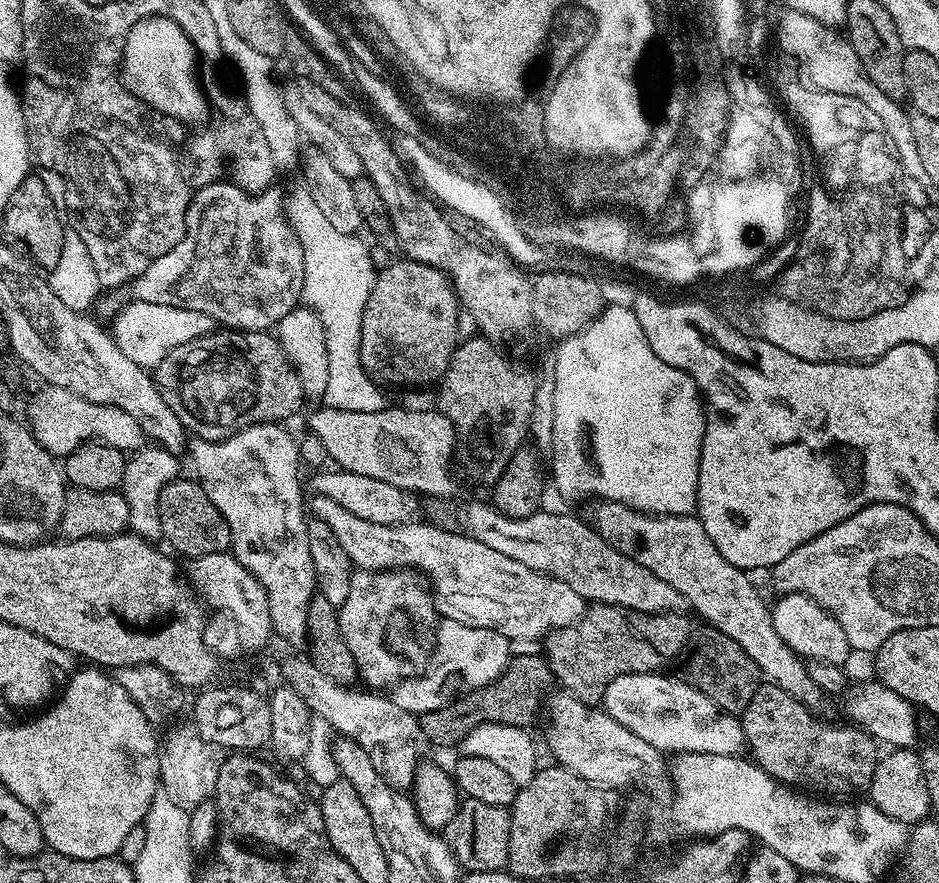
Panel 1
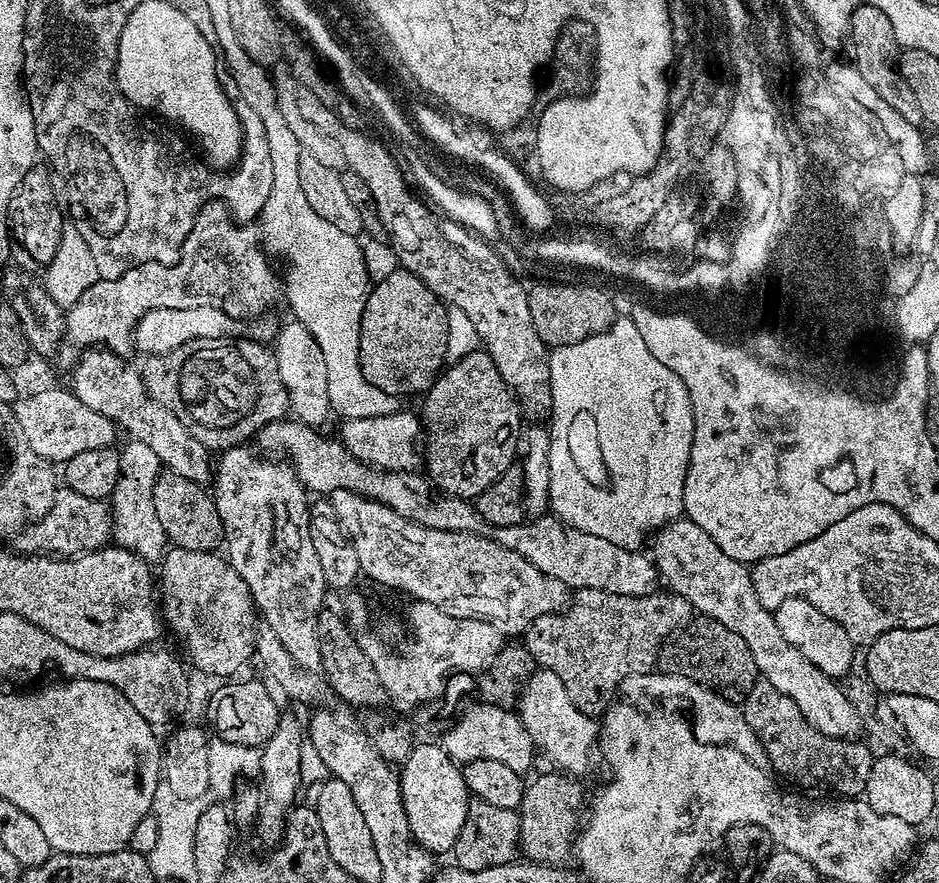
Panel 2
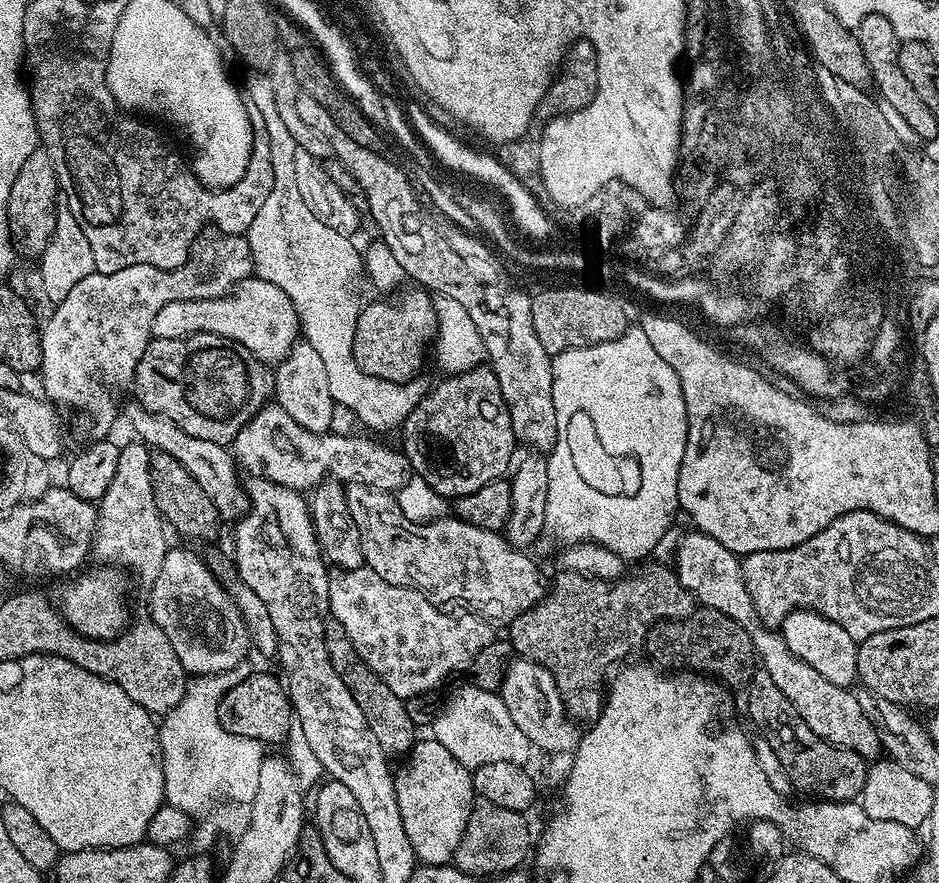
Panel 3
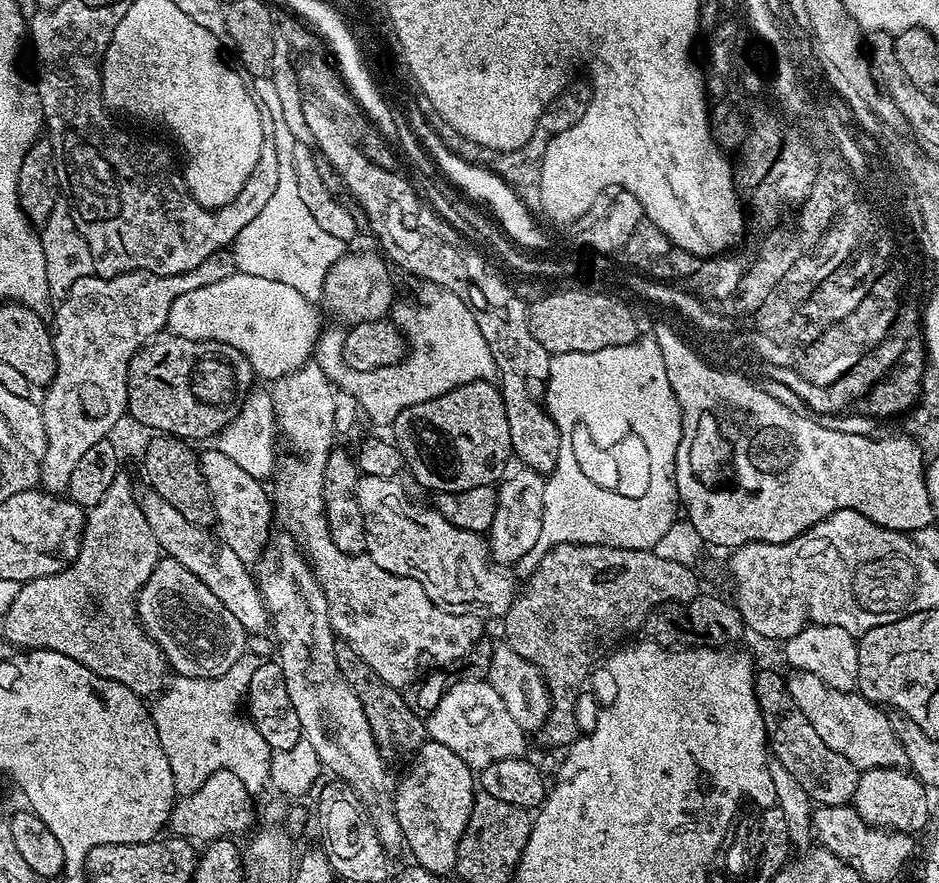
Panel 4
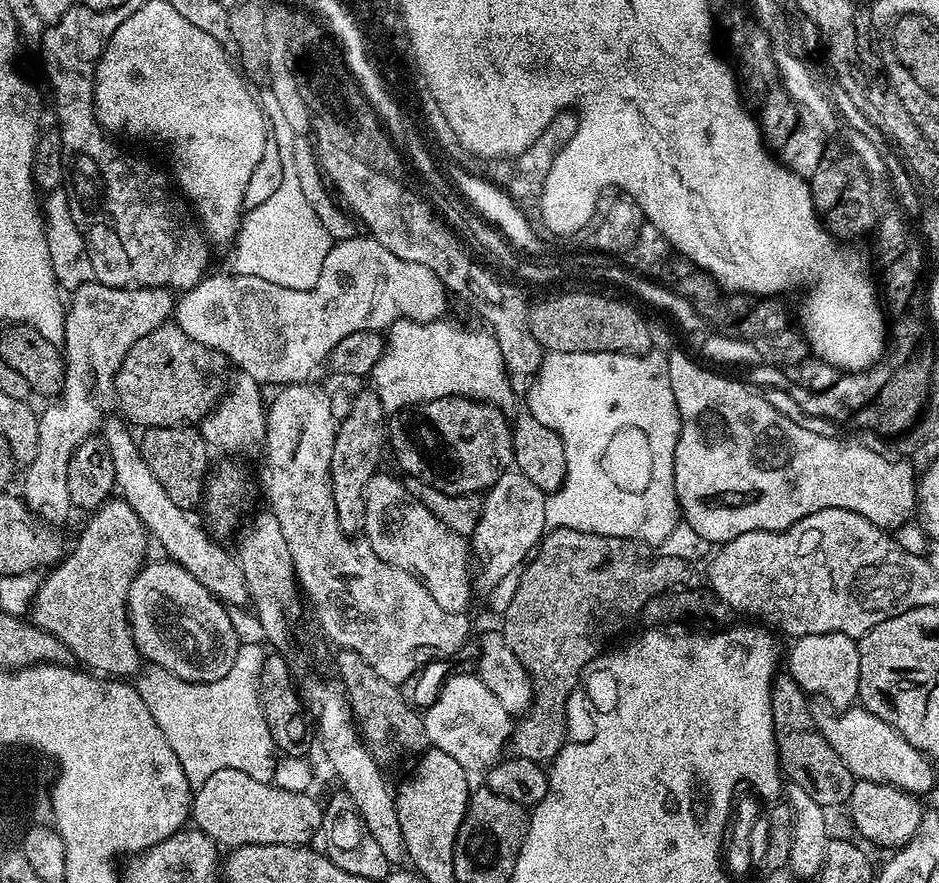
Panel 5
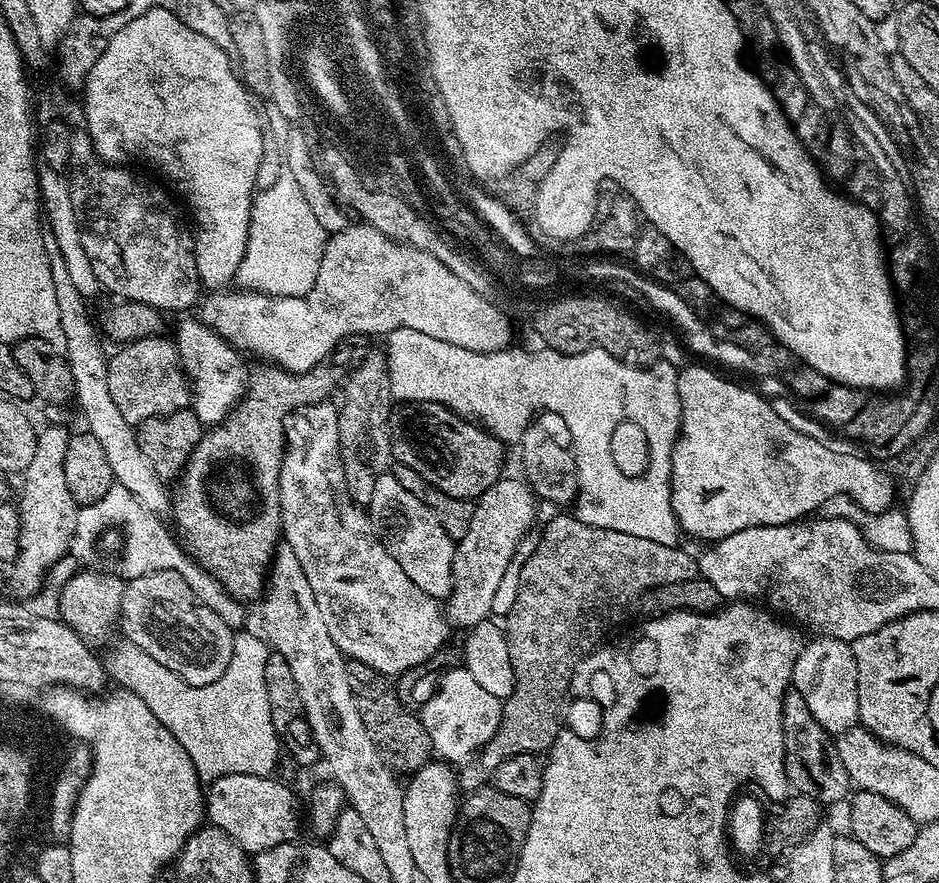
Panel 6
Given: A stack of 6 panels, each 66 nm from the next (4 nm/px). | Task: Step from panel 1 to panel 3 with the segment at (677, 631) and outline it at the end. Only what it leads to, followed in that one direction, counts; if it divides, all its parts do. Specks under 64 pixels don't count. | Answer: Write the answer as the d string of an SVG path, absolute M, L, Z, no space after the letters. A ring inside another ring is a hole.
M647 564L643 565L645 568L637 576L625 574L615 582L596 580L592 576L583 576L577 572L561 571L560 577L553 584L551 581L544 599L507 625L506 636L510 641L511 651L517 657L533 660L535 664L550 670L564 703L565 713L577 721L594 722L600 717L600 709L604 707L606 699L602 688L600 692L600 679L611 664L619 665L629 659L627 656L631 652L641 651L649 630L660 621L681 620L695 612L698 607L696 597L690 594L690 590L686 590L686 586L682 586L671 567Z

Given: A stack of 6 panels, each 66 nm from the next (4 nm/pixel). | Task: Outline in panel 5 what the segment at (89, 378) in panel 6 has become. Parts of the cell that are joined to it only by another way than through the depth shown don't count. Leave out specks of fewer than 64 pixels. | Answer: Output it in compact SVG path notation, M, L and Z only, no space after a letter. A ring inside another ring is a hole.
M105 419L102 424L102 438L110 450L110 458L114 461L114 478L119 495L138 514L138 518L144 524L148 534L165 548L167 557L175 563L181 564L202 586L212 592L218 600L225 605L234 607L245 607L249 603L248 583L246 574L242 574L242 566L239 559L236 559L209 531L199 528L191 520L189 513L183 508L174 506L170 494L162 490L162 482L154 478L154 470L146 466L146 458L142 458L137 437L132 437L133 429L123 419Z

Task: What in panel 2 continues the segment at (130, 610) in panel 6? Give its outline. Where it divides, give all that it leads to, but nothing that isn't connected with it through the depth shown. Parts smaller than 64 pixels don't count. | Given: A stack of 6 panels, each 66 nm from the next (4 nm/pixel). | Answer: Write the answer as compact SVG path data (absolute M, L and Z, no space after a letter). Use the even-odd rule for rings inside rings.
M169 547L158 564L158 592L162 597L162 620L172 627L184 647L183 655L192 659L191 667L212 676L232 678L256 651L258 613L252 595L238 578L238 570L215 551Z

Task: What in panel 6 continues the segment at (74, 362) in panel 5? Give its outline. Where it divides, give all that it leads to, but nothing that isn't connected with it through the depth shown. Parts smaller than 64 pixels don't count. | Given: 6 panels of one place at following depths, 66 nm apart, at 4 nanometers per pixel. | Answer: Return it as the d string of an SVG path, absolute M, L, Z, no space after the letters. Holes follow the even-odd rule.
M48 428L39 433L34 458L22 473L24 489L20 492L20 549L12 568L12 588L20 598L29 598L45 587L48 572L59 559L69 553L75 532L78 509L75 498L66 486L66 446L69 429Z

